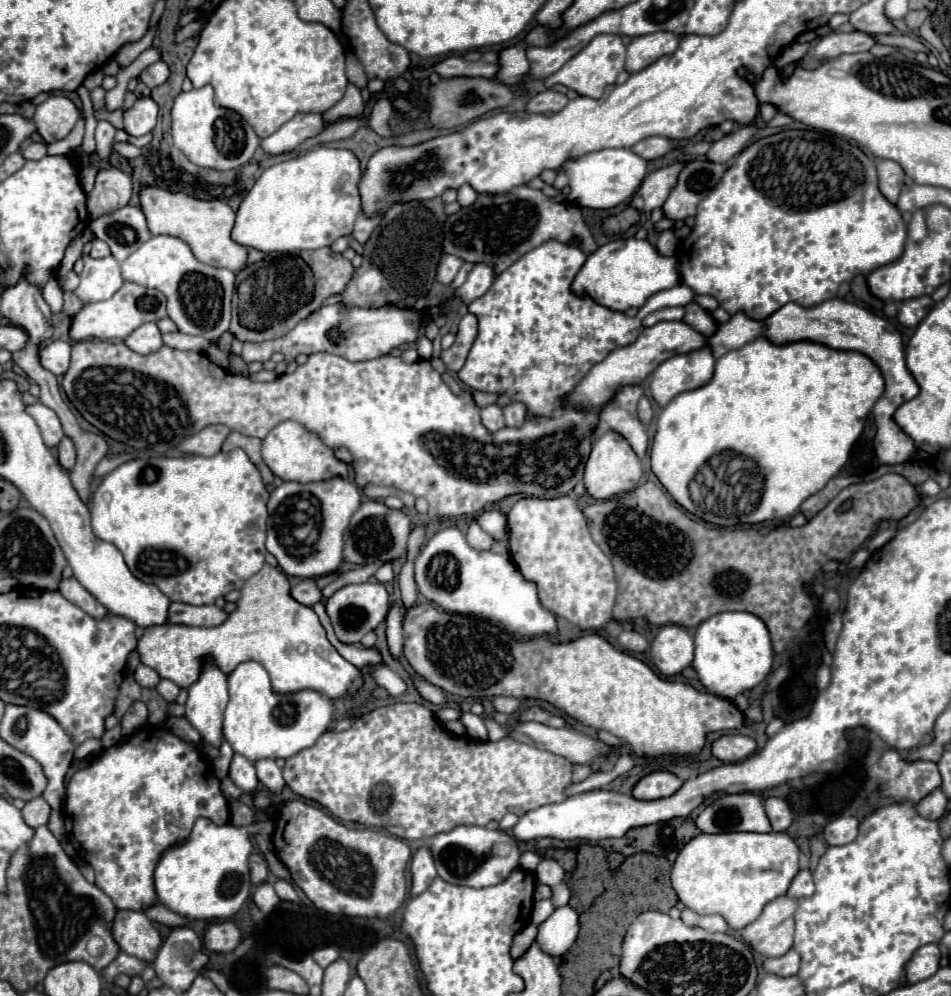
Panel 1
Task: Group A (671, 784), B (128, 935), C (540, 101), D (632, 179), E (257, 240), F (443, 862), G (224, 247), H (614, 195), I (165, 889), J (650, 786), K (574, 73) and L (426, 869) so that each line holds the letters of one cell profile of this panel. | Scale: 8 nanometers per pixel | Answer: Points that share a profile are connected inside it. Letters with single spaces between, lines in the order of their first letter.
A J
B
C
D H
E
F
G
I
K
L

